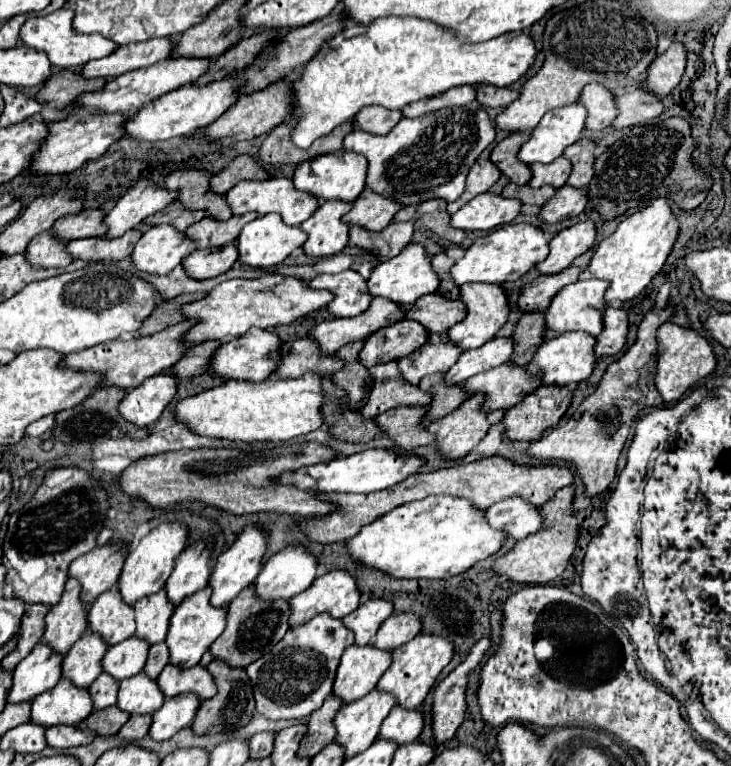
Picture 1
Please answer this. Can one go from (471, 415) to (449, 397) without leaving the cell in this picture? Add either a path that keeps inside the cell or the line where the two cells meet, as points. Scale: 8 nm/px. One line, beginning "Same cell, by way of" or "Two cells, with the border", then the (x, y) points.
Two cells, with the border (428, 423), (439, 420), (439, 418), (443, 418), (443, 416), (458, 410), (459, 406), (468, 400), (468, 396)

